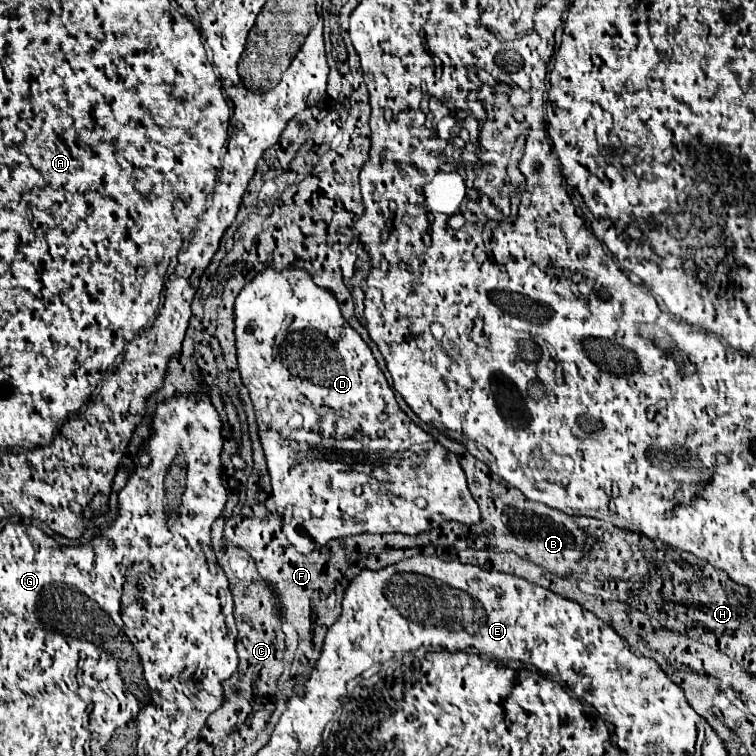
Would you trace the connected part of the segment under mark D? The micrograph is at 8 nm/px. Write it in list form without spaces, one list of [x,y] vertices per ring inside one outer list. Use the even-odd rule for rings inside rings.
[[[264,269],[238,295],[234,315],[236,315],[238,367],[240,367],[242,381],[248,387],[250,399],[252,399],[254,409],[256,409],[256,421],[260,427],[260,439],[262,439],[262,447],[264,447],[264,455],[266,455],[266,463],[268,463],[268,473],[272,477],[272,493],[274,493],[276,509],[284,519],[286,537],[292,541],[292,545],[300,553],[310,553],[318,547],[324,547],[330,539],[348,537],[348,535],[360,535],[360,533],[418,535],[422,531],[430,531],[434,527],[440,527],[444,521],[458,521],[464,525],[474,525],[480,521],[480,509],[468,491],[466,475],[460,469],[458,457],[454,453],[450,453],[446,447],[442,447],[432,435],[428,435],[416,423],[412,423],[410,417],[400,409],[400,405],[396,403],[394,391],[390,389],[384,373],[380,371],[370,347],[352,329],[352,325],[348,325],[348,321],[344,319],[344,315],[340,311],[336,297],[332,293],[328,293],[328,289],[318,287],[304,269],[284,269],[284,271]],[[294,415],[302,417],[300,431],[290,425],[290,419]]]

